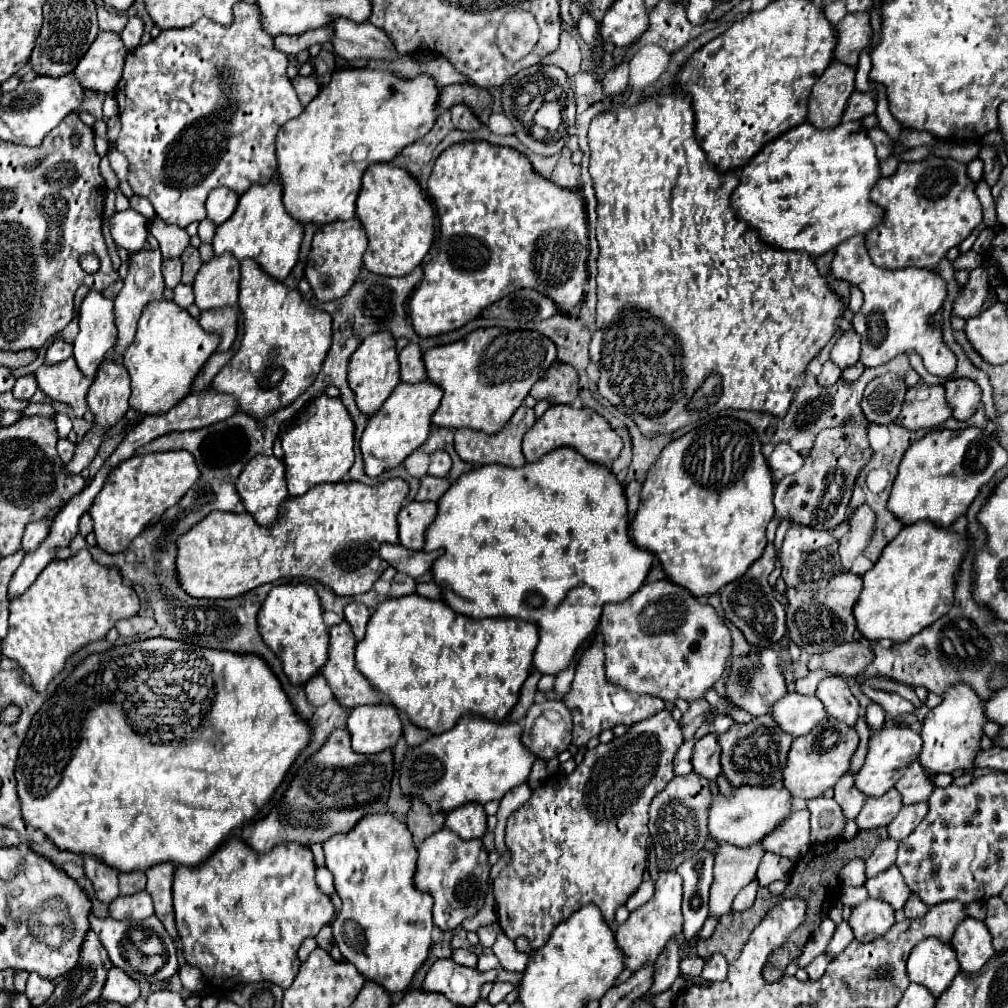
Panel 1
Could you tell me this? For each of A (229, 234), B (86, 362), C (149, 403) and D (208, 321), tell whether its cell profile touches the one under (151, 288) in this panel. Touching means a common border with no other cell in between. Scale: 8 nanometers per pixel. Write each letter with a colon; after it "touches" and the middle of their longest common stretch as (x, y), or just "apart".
A: apart
B: touches (114, 322)
C: touches (136, 327)
D: apart

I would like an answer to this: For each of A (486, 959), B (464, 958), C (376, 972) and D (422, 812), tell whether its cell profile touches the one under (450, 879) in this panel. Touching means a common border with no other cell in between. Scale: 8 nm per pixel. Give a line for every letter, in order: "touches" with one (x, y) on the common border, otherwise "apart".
A: apart
B: apart
C: touches (423, 890)
D: touches (431, 835)

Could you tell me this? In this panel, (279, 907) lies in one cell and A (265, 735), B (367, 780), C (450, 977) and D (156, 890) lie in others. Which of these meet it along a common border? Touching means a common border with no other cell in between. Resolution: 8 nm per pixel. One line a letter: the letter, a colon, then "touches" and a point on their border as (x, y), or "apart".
A: touches (204, 860)
B: touches (272, 848)
C: apart
D: touches (172, 905)

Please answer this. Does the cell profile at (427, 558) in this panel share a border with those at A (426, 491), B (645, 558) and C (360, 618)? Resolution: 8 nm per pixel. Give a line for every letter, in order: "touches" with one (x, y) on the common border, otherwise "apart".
A: apart
B: touches (437, 557)
C: apart

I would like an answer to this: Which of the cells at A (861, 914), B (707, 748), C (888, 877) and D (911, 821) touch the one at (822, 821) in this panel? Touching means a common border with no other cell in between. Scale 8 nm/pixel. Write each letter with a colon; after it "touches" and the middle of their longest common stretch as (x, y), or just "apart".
A: apart
B: apart
C: apart
D: apart

